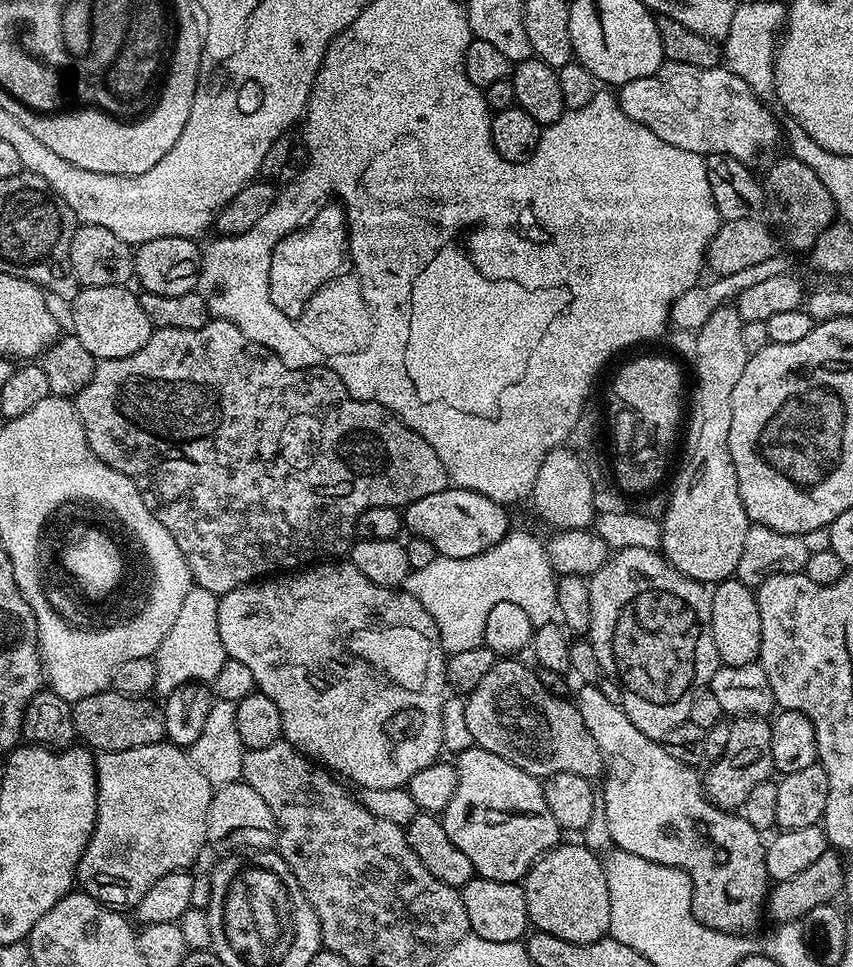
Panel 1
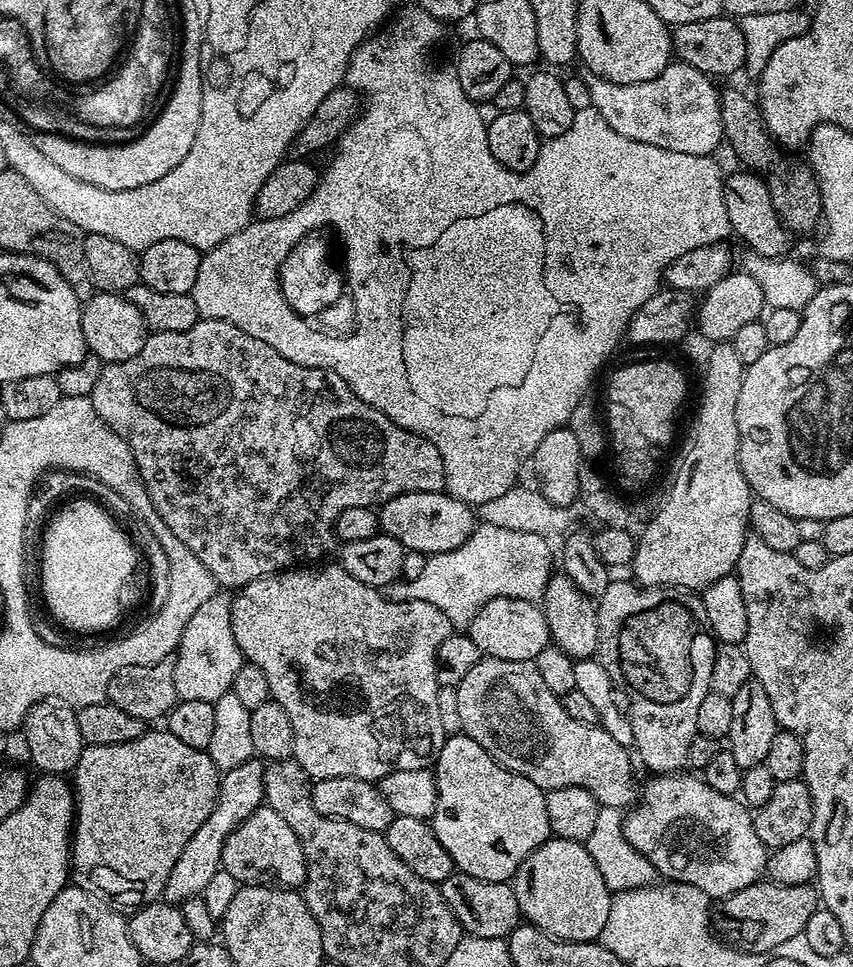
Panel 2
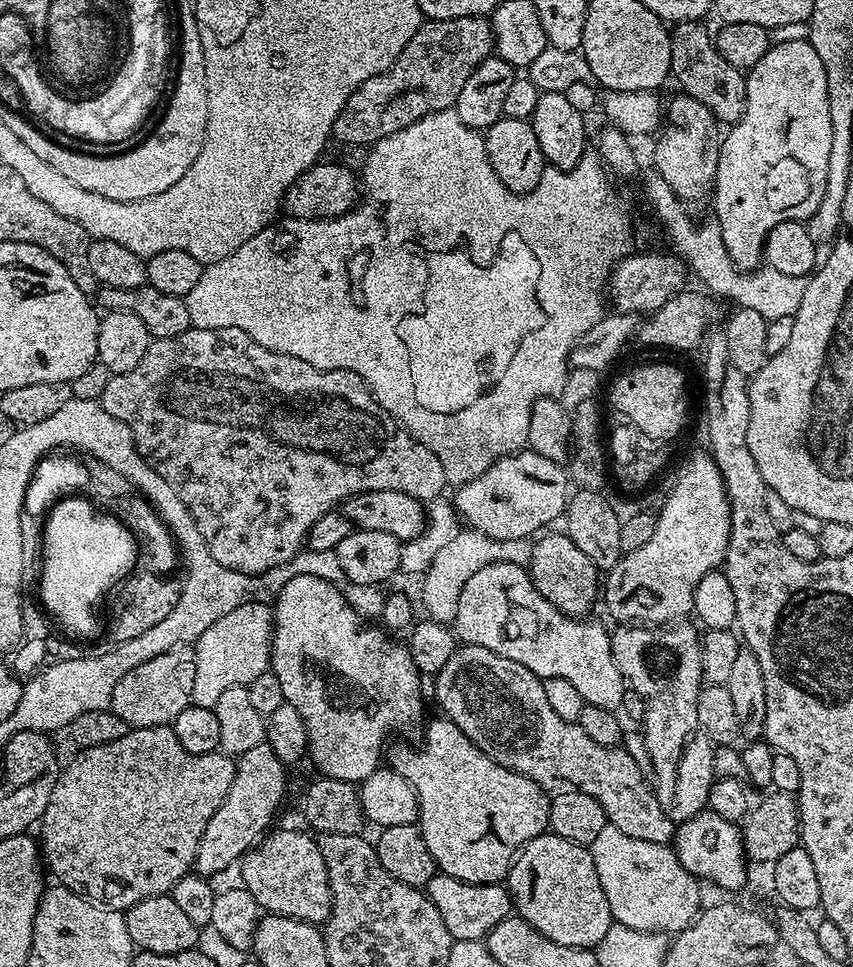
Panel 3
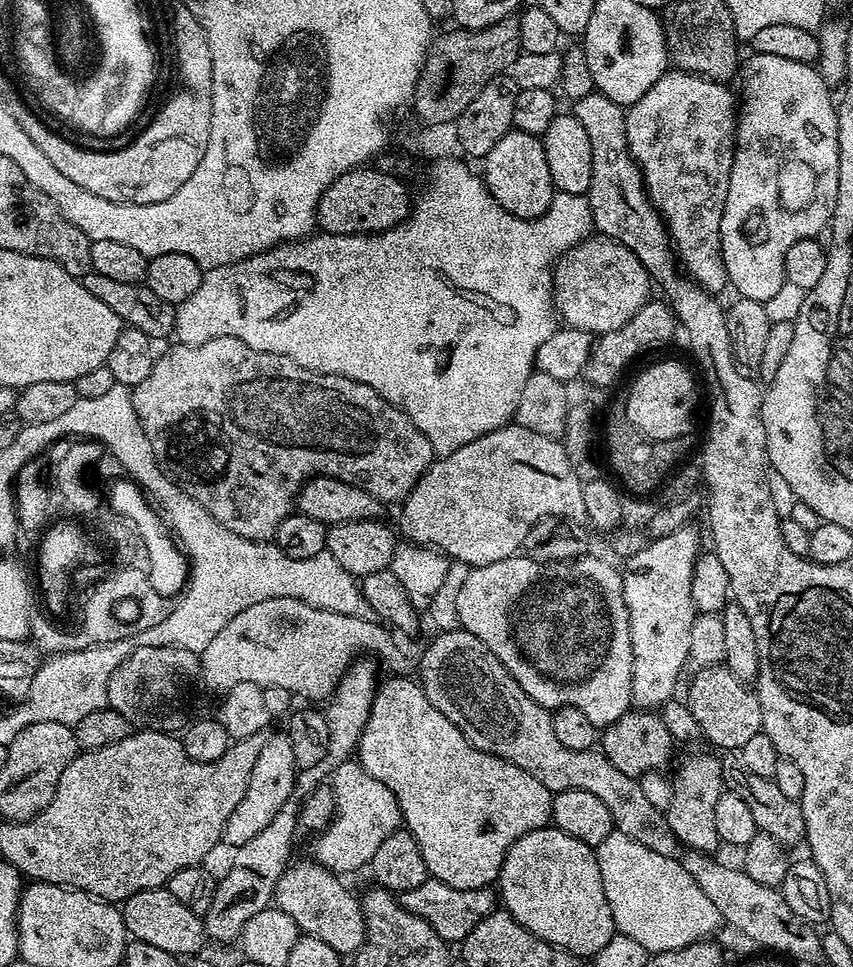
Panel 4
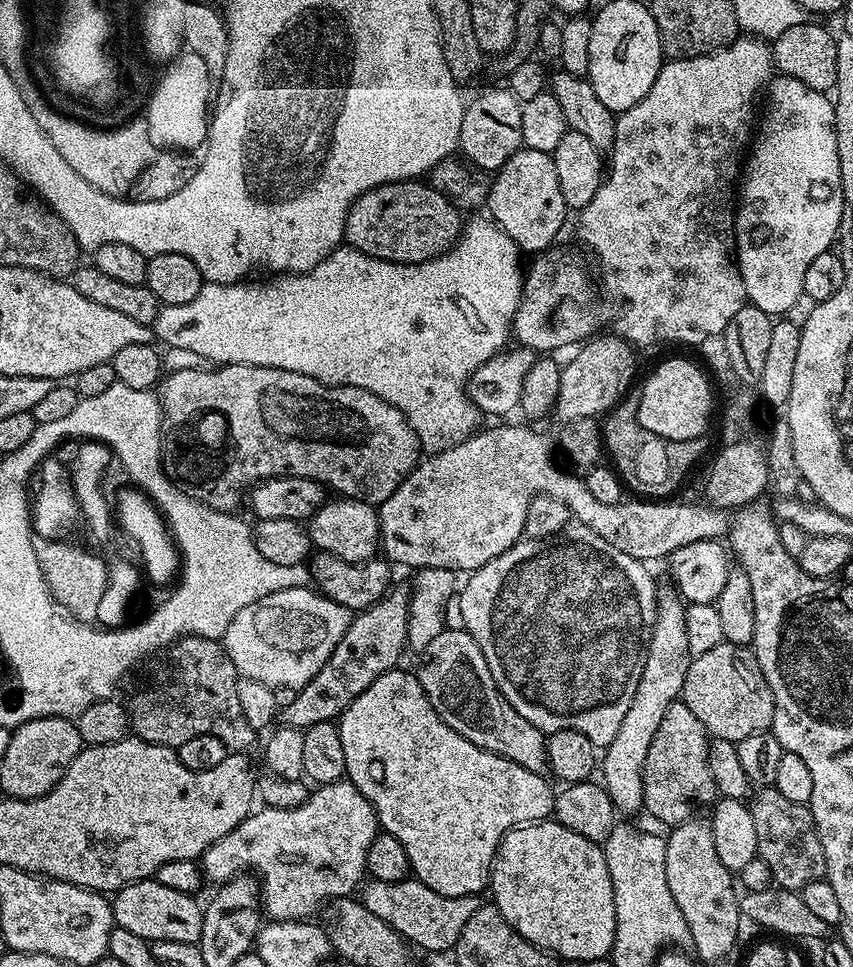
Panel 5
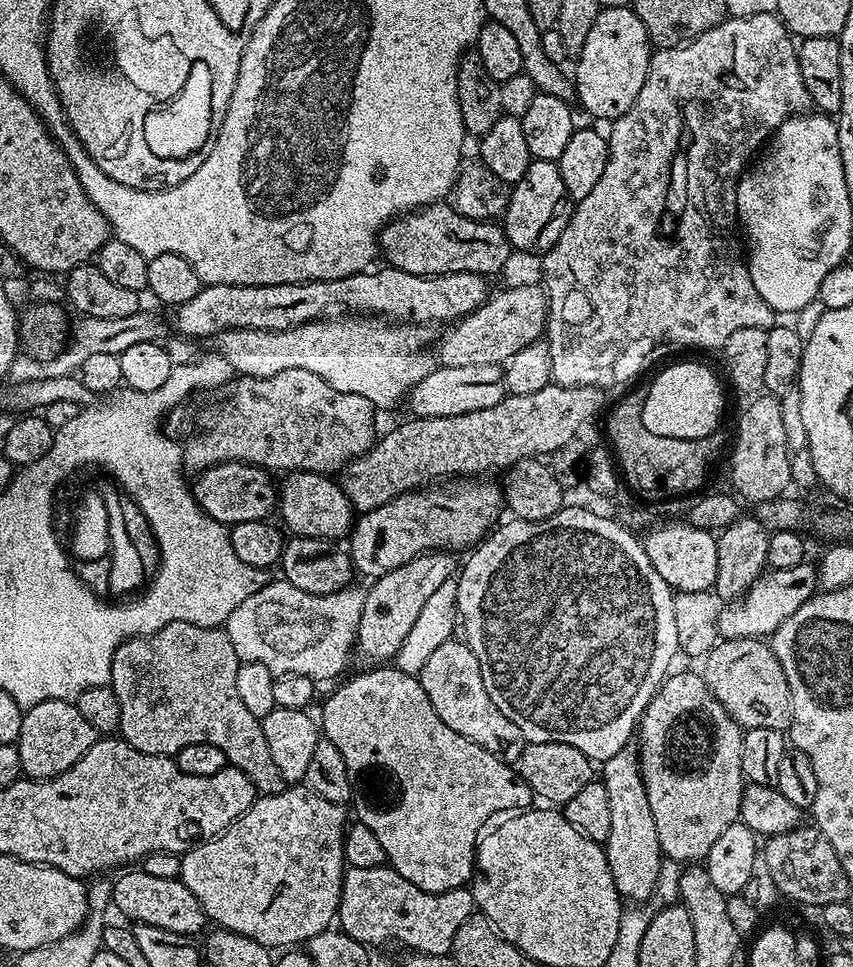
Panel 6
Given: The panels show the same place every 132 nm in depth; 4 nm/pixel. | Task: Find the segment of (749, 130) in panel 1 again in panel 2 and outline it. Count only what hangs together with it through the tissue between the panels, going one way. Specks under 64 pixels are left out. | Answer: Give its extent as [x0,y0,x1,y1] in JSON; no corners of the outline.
[583,62,724,155]

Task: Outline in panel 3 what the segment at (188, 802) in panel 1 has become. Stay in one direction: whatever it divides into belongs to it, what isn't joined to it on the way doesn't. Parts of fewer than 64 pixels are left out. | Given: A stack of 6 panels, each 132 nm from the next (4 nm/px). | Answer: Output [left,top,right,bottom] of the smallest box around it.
[38,726,236,910]

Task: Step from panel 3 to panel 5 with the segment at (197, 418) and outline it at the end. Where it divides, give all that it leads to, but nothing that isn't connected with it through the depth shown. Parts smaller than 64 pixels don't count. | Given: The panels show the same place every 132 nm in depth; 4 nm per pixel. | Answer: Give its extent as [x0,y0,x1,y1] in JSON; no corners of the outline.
[158,364,422,513]

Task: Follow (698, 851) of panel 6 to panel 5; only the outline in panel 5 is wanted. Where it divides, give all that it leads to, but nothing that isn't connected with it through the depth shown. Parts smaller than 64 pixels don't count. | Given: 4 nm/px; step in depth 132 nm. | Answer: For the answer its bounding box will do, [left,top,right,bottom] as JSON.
[645,702,717,826]

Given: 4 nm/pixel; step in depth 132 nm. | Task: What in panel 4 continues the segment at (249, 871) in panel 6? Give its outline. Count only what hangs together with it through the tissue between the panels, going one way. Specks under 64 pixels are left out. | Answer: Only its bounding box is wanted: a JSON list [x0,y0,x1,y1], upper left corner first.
[312,758,401,874]

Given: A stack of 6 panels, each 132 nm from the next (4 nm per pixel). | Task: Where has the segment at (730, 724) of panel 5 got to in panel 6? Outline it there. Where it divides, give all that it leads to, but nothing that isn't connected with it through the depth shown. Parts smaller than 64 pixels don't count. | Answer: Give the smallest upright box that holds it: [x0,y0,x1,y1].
[702,639,792,732]

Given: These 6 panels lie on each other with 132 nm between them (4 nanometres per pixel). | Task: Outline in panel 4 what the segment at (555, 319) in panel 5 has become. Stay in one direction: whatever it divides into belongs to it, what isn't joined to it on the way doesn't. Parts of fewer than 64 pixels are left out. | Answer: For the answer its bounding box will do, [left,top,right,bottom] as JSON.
[552,234,654,334]

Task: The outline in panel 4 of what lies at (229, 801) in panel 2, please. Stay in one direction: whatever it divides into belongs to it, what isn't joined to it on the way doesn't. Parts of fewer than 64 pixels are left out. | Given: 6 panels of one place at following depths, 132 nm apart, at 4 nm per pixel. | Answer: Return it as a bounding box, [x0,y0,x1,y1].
[222,731,297,849]

